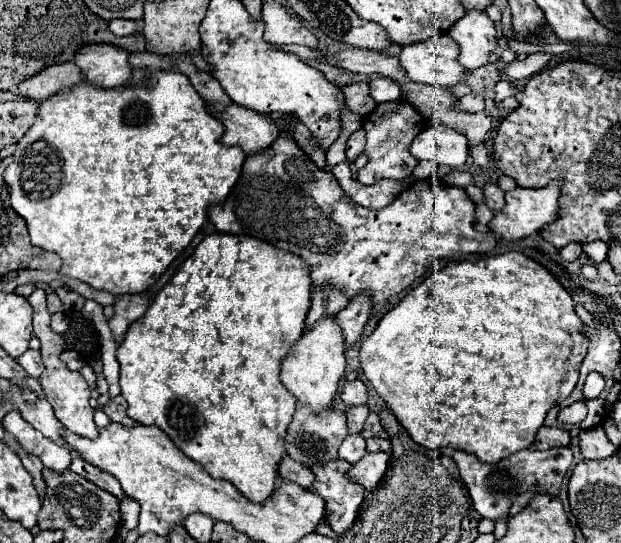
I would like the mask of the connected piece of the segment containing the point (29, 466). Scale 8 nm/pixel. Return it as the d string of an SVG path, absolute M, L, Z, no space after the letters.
M16 448L16 454L20 456L20 460L22 460L22 464L24 464L24 468L28 470L28 474L32 476L32 480L34 480L34 486L36 486L36 490L38 490L38 494L44 498L44 480L42 480L42 462L36 458L36 456L32 456L32 454L28 454L24 448Z

